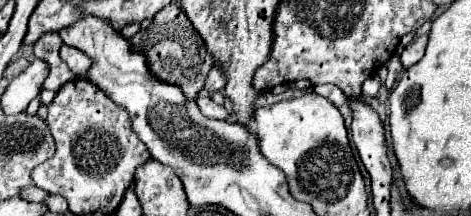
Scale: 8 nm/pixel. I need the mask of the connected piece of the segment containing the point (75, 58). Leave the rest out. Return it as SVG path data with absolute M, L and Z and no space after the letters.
M62 46L60 50L60 58L70 66L72 72L86 72L86 68L90 68L90 56L86 56L82 50L72 48L72 46Z

